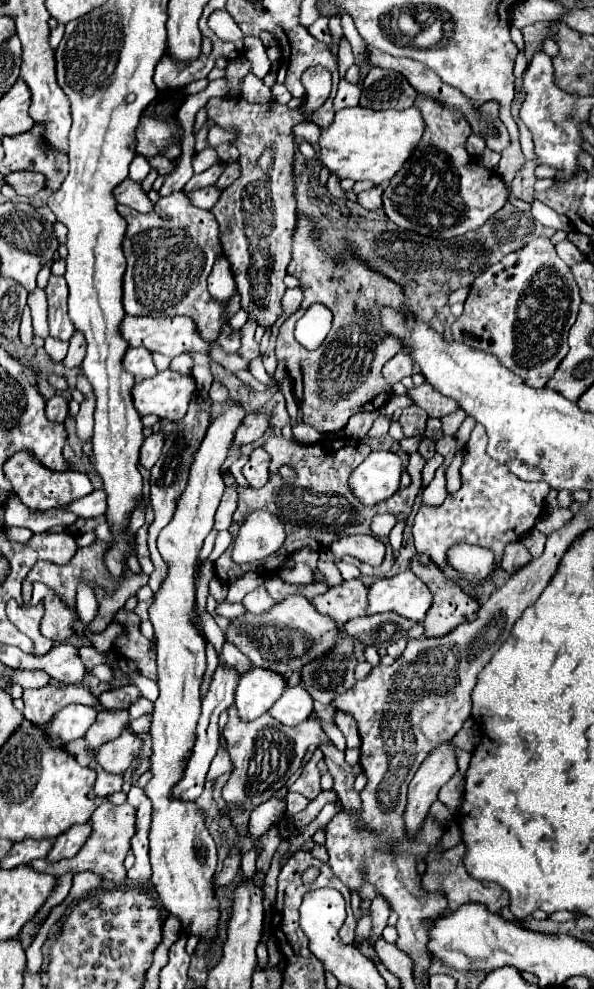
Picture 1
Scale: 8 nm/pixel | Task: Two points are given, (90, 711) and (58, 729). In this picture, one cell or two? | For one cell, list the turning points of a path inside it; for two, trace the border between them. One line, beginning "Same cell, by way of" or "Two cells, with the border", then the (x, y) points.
Same cell, by way of (71, 715)

